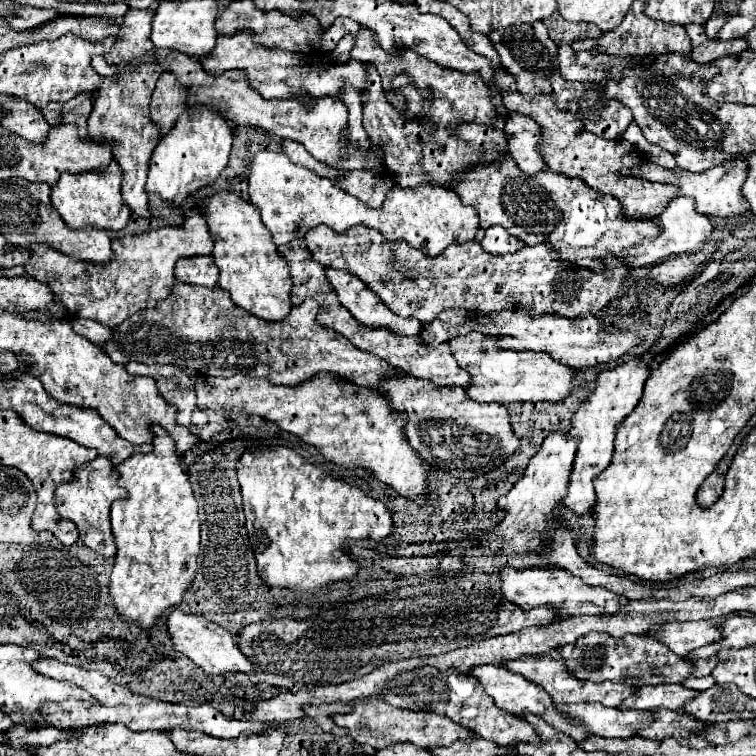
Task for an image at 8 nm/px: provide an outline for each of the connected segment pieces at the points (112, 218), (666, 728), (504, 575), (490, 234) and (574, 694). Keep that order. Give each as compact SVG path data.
M115 160L103 170L81 172L81 174L63 174L59 182L51 190L51 200L55 210L61 214L69 228L105 228L105 230L121 230L131 218L131 210L123 204L121 198L121 180L123 172Z
M653 710L653 722L645 728L641 728L641 732L637 732L637 736L643 738L651 738L651 740L663 740L667 736L677 738L679 742L693 746L693 748L705 748L705 740L701 740L701 736L697 736L697 732L693 732L693 728L701 728L699 720L693 720L691 716L685 716L683 712L669 712L669 710Z
M505 566L501 572L501 592L507 600L513 600L513 604L517 604L519 608L525 610L533 610L539 606L545 608L553 608L555 612L561 614L609 614L613 612L613 604L617 606L625 606L627 600L623 600L621 596L615 596L613 592L605 590L605 588L595 588L595 586L587 586L581 582L581 578L569 574L567 570L545 570L545 568L525 568L525 570L517 570L511 566Z
M501 226L489 228L485 238L489 238L489 242L491 242L491 248L485 248L485 250L495 252L495 254L513 254L513 252L519 252L521 248L525 248L523 240L517 240L515 236L507 234Z
M549 650L541 656L523 656L523 658L517 658L517 660L507 660L503 662L503 666L511 672L517 672L521 674L525 680L541 686L555 704L573 704L573 702L601 702L605 706L619 706L623 700L625 700L625 694L623 694L623 684L613 684L613 682L601 682L601 684L593 684L593 682L587 682L587 680L579 680L575 678L567 666L565 666L565 660L561 658L559 652Z

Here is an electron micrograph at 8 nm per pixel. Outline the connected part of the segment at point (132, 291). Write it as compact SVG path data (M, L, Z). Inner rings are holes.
M195 214L185 220L183 228L157 228L145 234L125 234L113 238L113 258L105 264L89 260L75 260L61 254L49 244L31 242L25 246L7 244L7 250L27 250L31 258L25 262L25 272L53 288L67 310L81 318L91 318L107 328L119 326L131 314L153 308L159 300L167 298L173 290L173 268L179 258L195 254L211 254L213 240L209 236L203 214Z

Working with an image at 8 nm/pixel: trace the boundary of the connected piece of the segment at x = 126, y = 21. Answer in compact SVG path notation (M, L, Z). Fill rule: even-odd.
M131 10L123 16L121 30L117 34L117 42L113 44L111 52L105 56L109 64L125 68L125 64L133 56L147 54L153 50L153 42L149 40L151 36L151 10Z

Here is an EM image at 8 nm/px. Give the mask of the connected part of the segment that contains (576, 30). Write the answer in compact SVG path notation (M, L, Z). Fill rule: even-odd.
M553 12L551 16L547 16L545 20L545 26L549 30L549 36L553 42L557 44L571 44L575 40L583 40L583 38L599 38L601 36L601 30L593 24L585 24L585 22L579 22L579 24L571 24L567 20L563 20L563 16L559 12Z

